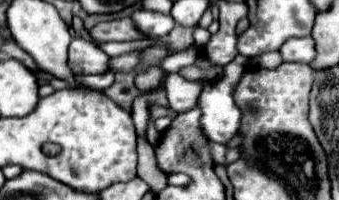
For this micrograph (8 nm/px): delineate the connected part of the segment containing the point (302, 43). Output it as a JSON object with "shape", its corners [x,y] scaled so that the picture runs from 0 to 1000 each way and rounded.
{"shape":[[[885,185],[885,195],[850,195],[832,245],[838,305],[879,305],[879,315],[920,315],[932,285],[932,235],[920,185]]]}

